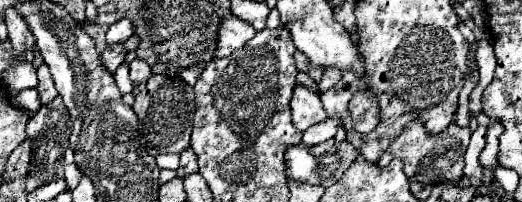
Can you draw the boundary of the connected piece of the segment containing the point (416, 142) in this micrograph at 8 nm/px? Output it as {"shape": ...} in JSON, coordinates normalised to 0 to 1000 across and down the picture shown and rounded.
{"shape":[[[787,594],[768,673],[738,743],[738,762],[726,782],[726,822],[741,822],[753,782],[772,792],[776,861],[784,891],[799,891],[810,911],[856,911],[875,901],[887,871],[887,772],[898,723],[898,634],[883,634],[879,614],[860,614],[856,644],[841,663],[822,663],[803,594]]]}

